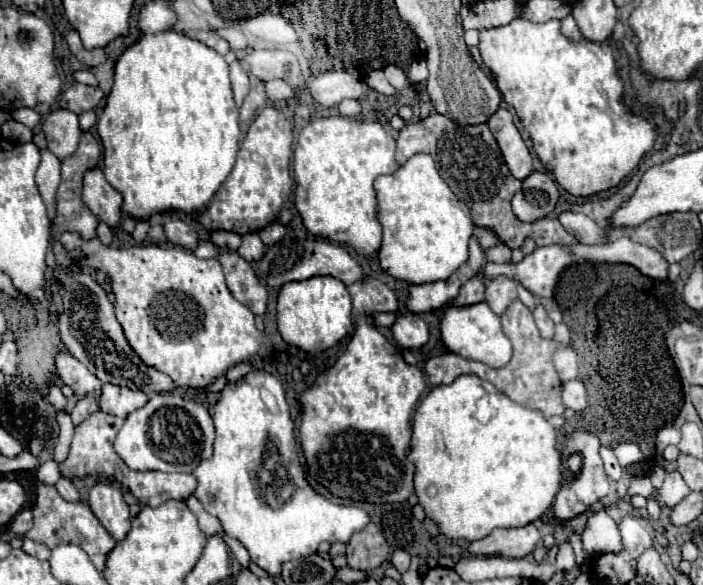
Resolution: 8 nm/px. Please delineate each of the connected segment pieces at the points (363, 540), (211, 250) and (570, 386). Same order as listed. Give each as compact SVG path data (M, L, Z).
M375 523L355 533L347 545L347 561L351 569L377 569L389 557L389 545Z
M199 241L199 245L195 247L193 251L197 257L201 259L215 259L219 253L217 253L217 247L211 243L211 241Z
M577 379L563 383L561 401L563 401L565 407L569 407L573 411L583 411L587 407L587 391L585 391L585 385L581 381L577 381Z

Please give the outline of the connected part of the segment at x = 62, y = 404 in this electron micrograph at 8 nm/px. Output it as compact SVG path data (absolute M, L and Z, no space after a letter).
M52 384L50 386L48 400L57 411L66 411L67 409L66 398L62 393L61 388L58 387L57 385Z

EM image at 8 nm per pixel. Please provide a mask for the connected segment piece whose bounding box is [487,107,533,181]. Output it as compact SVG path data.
M499 107L487 121L493 137L499 143L499 149L505 157L505 163L511 171L511 175L515 179L525 179L531 171L533 171L533 163L531 163L531 153L525 145L525 141L521 139L515 123L513 123L513 115L507 107Z

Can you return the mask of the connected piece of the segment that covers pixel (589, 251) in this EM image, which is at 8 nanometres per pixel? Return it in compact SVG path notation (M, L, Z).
M621 235L605 245L571 245L565 247L569 253L573 253L577 259L593 261L593 263L629 263L637 267L643 275L653 279L667 279L669 263L665 257L647 245L635 243L629 237Z

